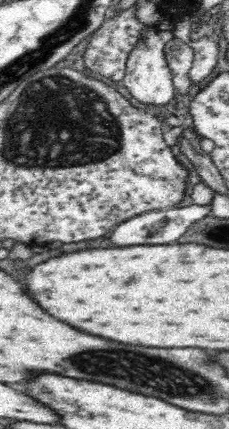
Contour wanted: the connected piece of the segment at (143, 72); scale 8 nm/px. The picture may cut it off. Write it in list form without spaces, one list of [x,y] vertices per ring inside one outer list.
[[[147,29],[127,59],[123,84],[129,94],[143,105],[165,107],[174,98],[176,89],[172,82],[173,76],[163,53],[165,42],[169,42],[173,37],[171,32]]]

